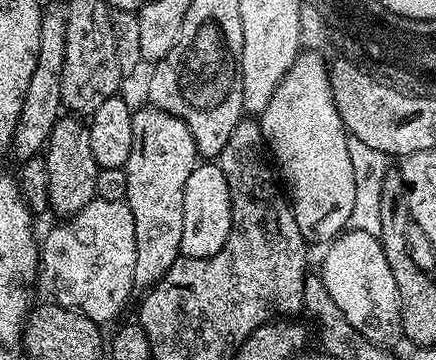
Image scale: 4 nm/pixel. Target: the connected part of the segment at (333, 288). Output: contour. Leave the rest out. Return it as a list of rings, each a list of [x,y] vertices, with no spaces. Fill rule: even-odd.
[[[349,228],[328,243],[326,250],[329,251],[321,262],[319,273],[331,300],[335,300],[339,312],[347,316],[347,324],[375,344],[384,343],[384,338],[393,333],[396,335],[399,330],[399,288],[395,288],[395,276],[391,276],[387,256],[383,256],[380,238],[376,234]]]

